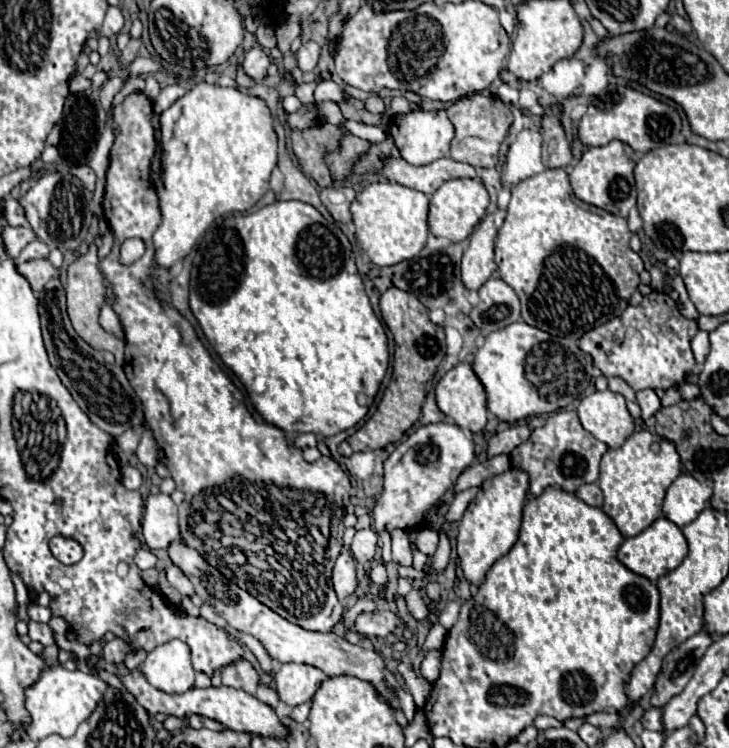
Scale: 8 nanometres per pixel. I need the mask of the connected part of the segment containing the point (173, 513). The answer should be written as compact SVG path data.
M148 494L144 500L142 534L150 550L168 548L168 544L178 538L178 506L170 494Z

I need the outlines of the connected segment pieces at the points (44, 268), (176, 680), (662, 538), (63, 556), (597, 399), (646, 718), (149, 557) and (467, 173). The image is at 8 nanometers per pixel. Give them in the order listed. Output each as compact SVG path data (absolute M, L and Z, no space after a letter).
M30 260L24 264L18 264L20 274L24 274L32 286L34 292L40 292L48 280L56 276L56 268L48 260Z
M170 640L156 646L140 670L152 686L164 692L186 692L194 686L190 648L180 640Z
M664 516L658 518L654 524L650 524L640 534L636 534L632 538L626 538L622 542L622 546L618 548L618 560L626 568L630 568L632 572L636 572L640 576L646 576L652 582L656 582L664 574L672 572L674 568L678 568L680 562L686 558L686 554L688 554L688 542L686 542L682 530Z
M64 536L52 538L50 540L50 550L62 564L76 564L82 558L80 544L70 540L70 538L64 538Z
M596 390L582 398L578 416L584 430L610 448L622 446L634 432L634 420L626 408L624 396L610 390Z
M664 706L658 708L650 708L644 712L642 716L642 726L648 730L656 730L656 732L664 732L662 730L662 714L664 714Z
M140 548L134 556L134 562L140 570L146 570L146 568L152 568L156 564L156 556L148 548Z
M390 156L390 158L386 158L386 164L380 172L386 174L388 180L398 182L408 188L414 188L414 190L420 190L426 196L432 196L446 180L476 178L478 176L474 166L456 162L452 158L438 158L438 160L424 164L424 166L412 166L402 158Z

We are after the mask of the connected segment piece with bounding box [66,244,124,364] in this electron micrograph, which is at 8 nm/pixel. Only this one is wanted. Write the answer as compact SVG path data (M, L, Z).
M92 244L86 254L78 256L70 266L68 266L68 282L66 282L66 296L68 296L68 316L72 320L74 330L78 332L80 338L84 338L92 348L96 350L108 350L116 356L116 364L124 364L124 340L108 334L106 330L100 328L98 324L98 314L104 304L106 296L106 286L104 286L104 276L98 270L98 256L96 256L96 246Z

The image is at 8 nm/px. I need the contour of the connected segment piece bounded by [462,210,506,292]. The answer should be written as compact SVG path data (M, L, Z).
M496 210L484 216L470 236L470 246L462 256L462 282L468 290L480 290L480 286L494 274L494 240L504 222L506 212Z

